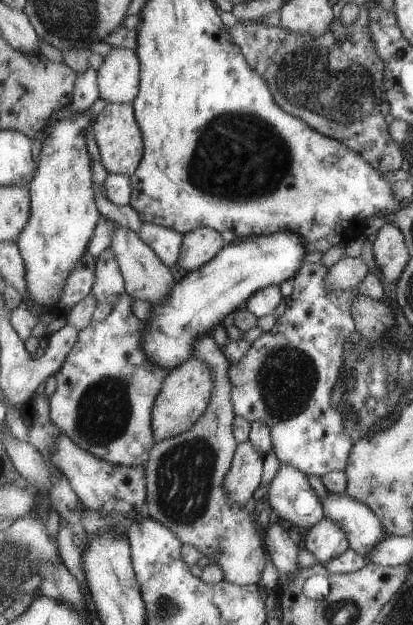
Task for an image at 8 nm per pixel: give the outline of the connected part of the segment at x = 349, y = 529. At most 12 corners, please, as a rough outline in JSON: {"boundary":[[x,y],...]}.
{"boundary":[[329,491],[325,517],[340,524],[351,548],[368,556],[389,536],[360,500]]}

